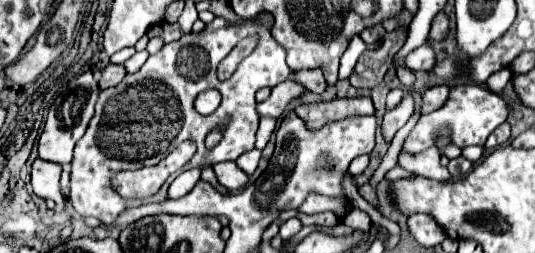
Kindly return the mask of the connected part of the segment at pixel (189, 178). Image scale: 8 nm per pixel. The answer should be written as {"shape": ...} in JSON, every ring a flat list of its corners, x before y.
{"shape":[[197,166,197,168,191,168,191,170,187,170,187,172,183,172,183,174,179,174,173,182,171,182,171,186,169,186,169,198,181,198,181,196,185,196,185,194,189,194,191,190,193,190,193,186,199,182,199,178,201,178,201,166]]}

